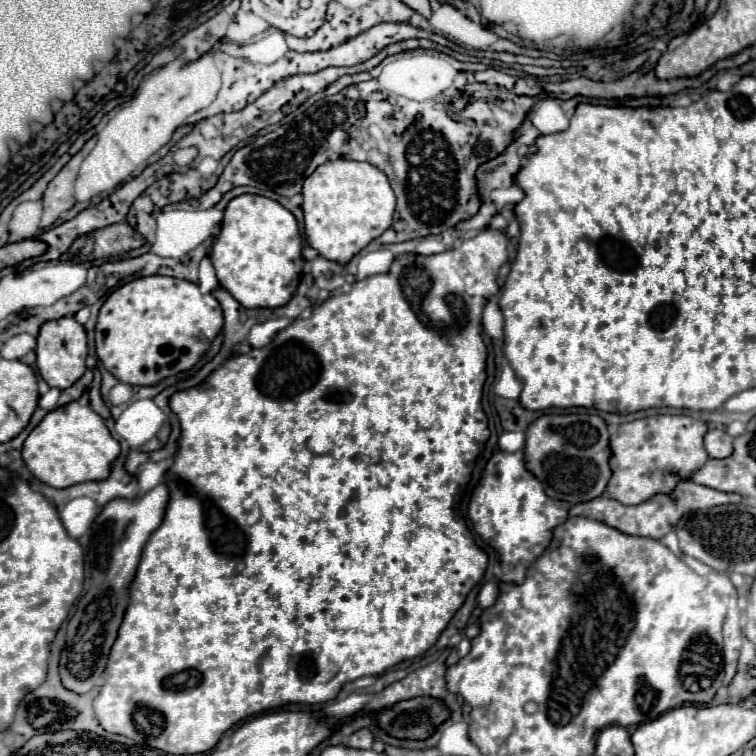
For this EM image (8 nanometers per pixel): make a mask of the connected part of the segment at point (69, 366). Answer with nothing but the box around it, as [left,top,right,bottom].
[37,316,87,388]

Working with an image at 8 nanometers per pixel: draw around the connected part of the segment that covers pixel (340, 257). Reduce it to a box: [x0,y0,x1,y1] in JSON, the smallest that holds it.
[301,158,395,264]

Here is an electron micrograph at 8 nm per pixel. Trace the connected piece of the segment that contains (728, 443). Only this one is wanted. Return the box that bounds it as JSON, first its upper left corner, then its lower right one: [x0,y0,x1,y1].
[703,430,733,458]

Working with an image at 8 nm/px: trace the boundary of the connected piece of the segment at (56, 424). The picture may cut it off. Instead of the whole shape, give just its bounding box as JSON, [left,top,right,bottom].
[23,402,121,488]

